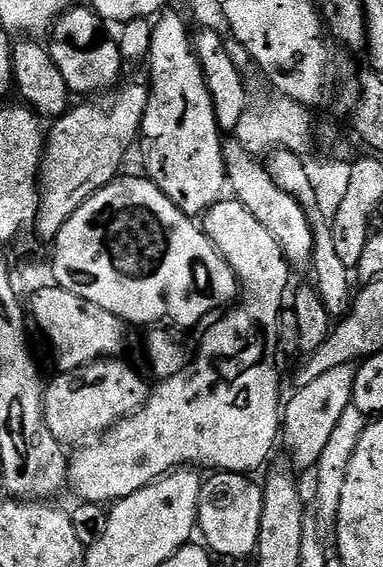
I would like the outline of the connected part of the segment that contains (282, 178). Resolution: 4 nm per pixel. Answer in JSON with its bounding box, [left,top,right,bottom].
[266,148,352,317]

